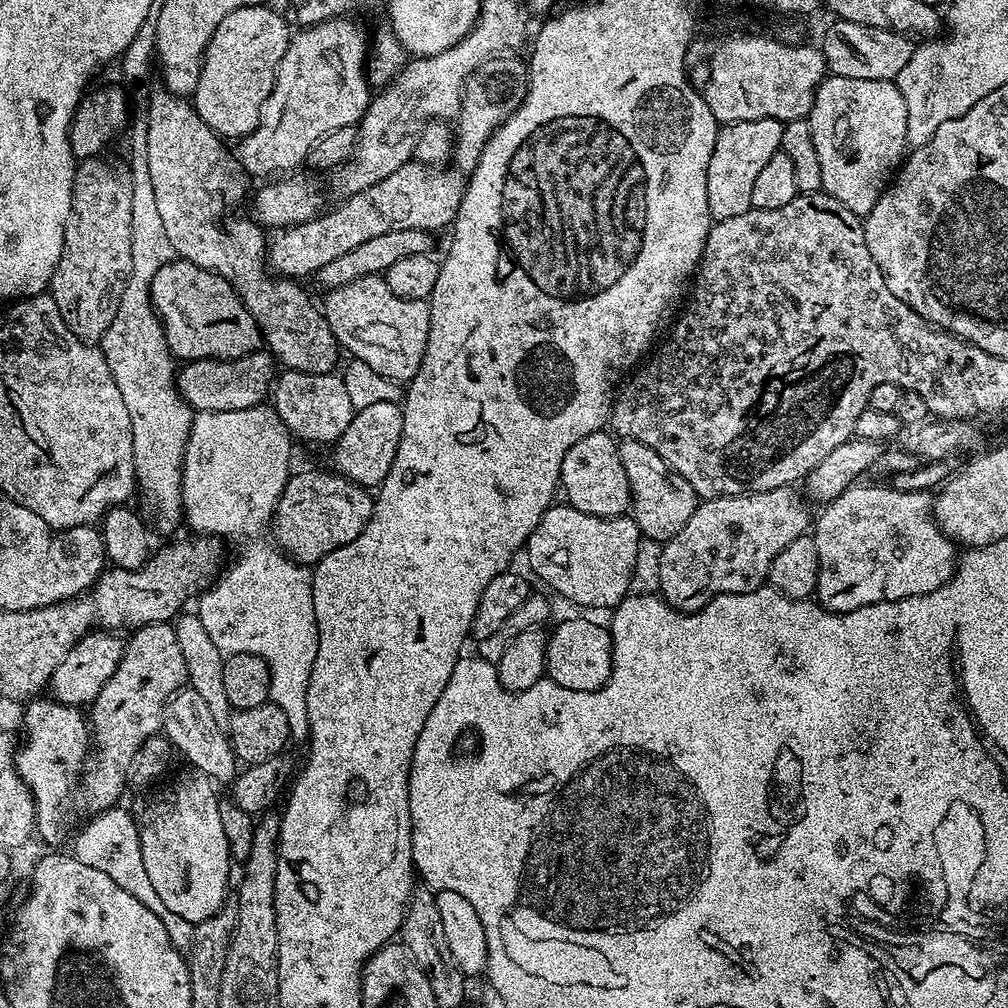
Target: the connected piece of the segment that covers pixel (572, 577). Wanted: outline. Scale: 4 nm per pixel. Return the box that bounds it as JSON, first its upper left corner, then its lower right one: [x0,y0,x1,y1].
[526,502,640,610]

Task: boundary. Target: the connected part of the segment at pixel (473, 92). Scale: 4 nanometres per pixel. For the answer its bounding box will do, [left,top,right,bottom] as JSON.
[452,55,527,173]

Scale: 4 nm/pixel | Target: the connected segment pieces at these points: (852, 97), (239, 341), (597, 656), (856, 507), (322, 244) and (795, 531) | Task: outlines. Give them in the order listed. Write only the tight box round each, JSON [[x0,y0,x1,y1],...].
[[806,74,909,218],[151,258,261,361],[546,620,612,692],[814,486,958,612],[266,160,466,280],[659,486,814,612]]

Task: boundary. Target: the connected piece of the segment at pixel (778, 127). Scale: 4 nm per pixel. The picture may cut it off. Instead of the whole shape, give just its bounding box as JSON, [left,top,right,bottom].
[706,118,784,221]

